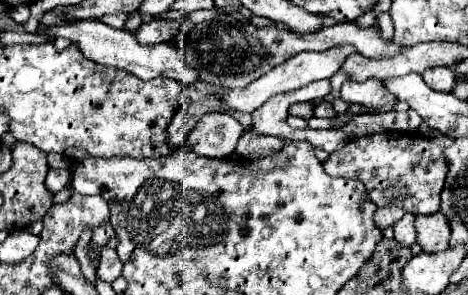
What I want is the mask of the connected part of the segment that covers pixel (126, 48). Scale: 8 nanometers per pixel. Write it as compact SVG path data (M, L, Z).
M87 20L87 22L73 22L69 26L57 26L57 28L49 28L45 30L45 34L49 38L67 38L71 40L73 44L77 44L81 48L81 52L99 62L99 64L105 64L105 66L113 66L113 68L121 68L121 70L127 70L143 80L153 80L157 76L163 76L163 78L173 78L177 82L181 82L183 86L189 86L197 80L197 72L189 66L185 66L183 58L179 56L179 50L173 46L173 44L151 44L151 46L143 46L137 42L135 34L129 32L129 30L117 30L117 28L111 28L99 20Z

